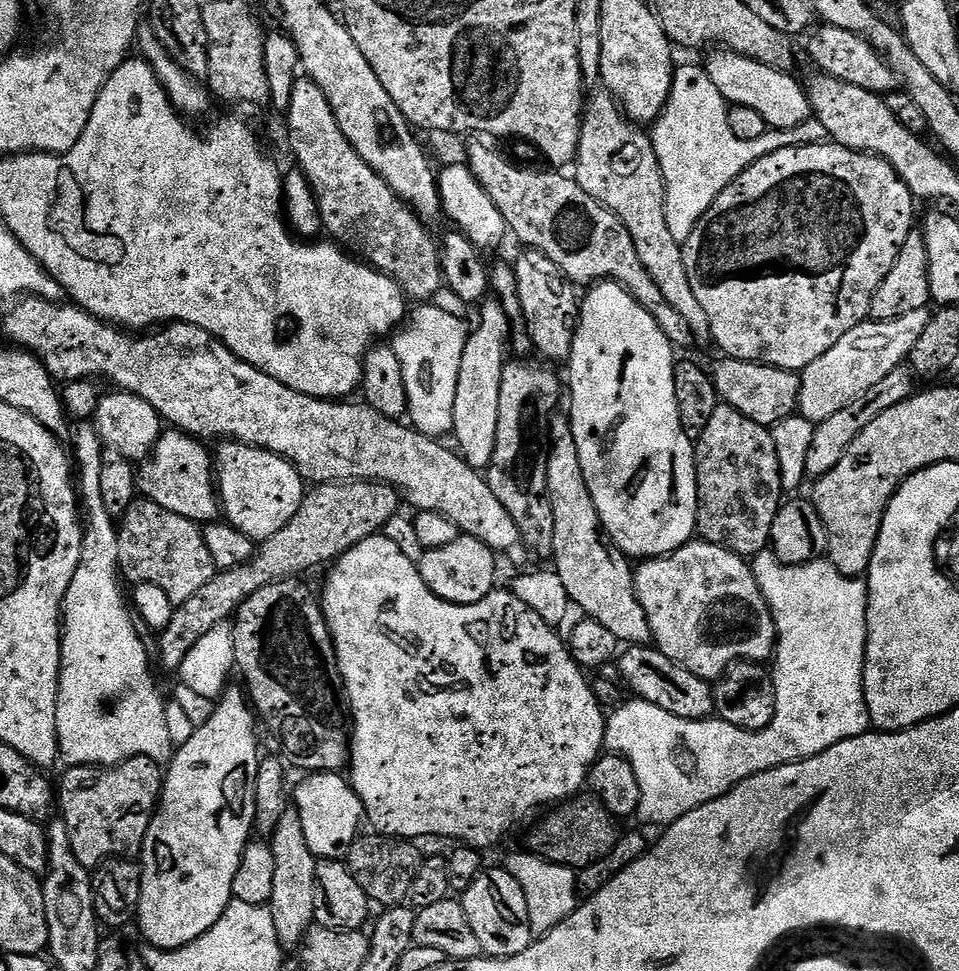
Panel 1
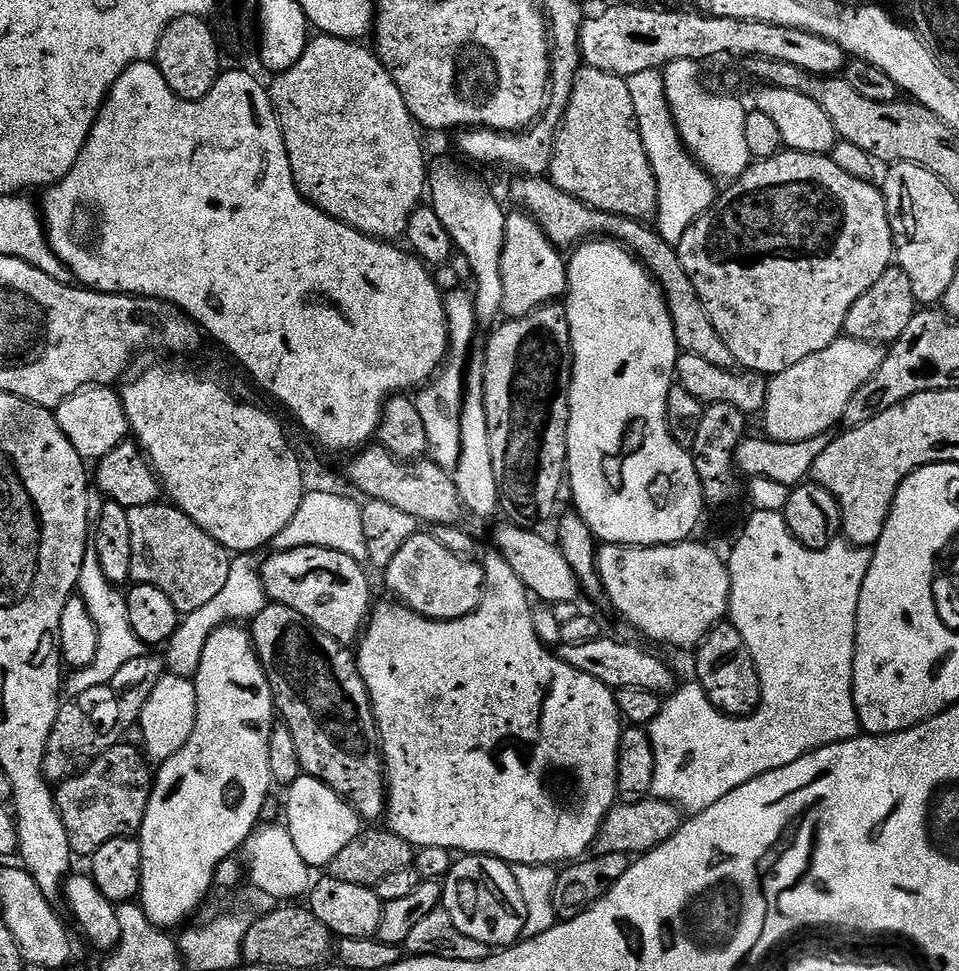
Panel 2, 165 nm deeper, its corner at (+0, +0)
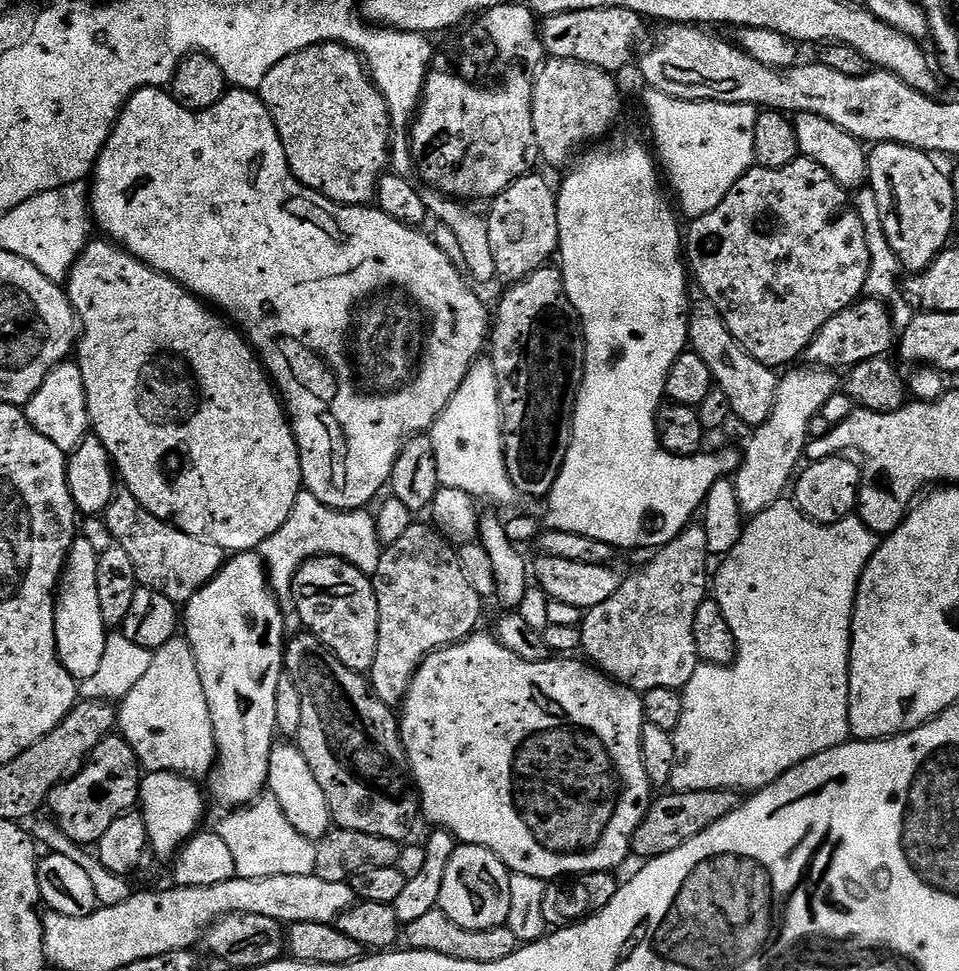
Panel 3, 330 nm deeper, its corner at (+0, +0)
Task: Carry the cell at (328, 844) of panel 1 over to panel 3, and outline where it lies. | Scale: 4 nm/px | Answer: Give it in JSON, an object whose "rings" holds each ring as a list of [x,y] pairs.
{"rings":[[[292,742],[280,743],[273,747],[270,754],[267,791],[278,802],[278,806],[282,806],[286,822],[290,822],[290,826],[294,826],[298,834],[313,842],[319,842],[334,827],[326,794],[322,794],[322,786],[318,786],[318,778],[314,778],[314,770],[310,770],[310,762],[306,762],[300,747]]]}

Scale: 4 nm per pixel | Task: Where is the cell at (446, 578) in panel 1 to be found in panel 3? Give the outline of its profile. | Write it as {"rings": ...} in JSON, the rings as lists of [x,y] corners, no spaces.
{"rings":[[[413,522],[402,538],[381,551],[378,570],[371,581],[378,598],[378,654],[374,654],[370,683],[374,695],[386,707],[395,709],[403,705],[412,675],[431,652],[458,644],[477,631],[482,598],[478,590],[470,586],[470,578],[466,578],[459,551],[436,528],[420,522]]]}

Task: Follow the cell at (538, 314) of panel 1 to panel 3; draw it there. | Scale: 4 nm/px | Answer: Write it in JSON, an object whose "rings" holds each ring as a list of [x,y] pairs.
{"rings":[[[536,175],[518,178],[491,201],[492,209],[486,212],[496,275],[501,281],[504,279],[508,286],[545,267],[551,261],[548,259],[557,255],[560,246],[557,189],[551,188],[542,177]]]}

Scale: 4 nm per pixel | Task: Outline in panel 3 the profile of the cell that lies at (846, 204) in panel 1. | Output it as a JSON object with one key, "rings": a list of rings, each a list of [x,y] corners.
{"rings":[[[801,158],[790,162],[790,166],[781,168],[749,168],[745,176],[734,182],[734,190],[730,190],[730,194],[722,198],[722,203],[715,210],[710,210],[710,214],[691,221],[686,228],[686,264],[695,283],[704,291],[706,298],[714,302],[718,314],[722,314],[726,330],[730,330],[736,341],[750,355],[758,358],[758,362],[762,362],[767,368],[780,370],[785,366],[795,365],[799,361],[796,359],[799,356],[801,359],[807,353],[810,342],[818,334],[818,330],[822,330],[822,326],[830,322],[830,318],[834,318],[861,299],[866,286],[866,274],[870,270],[870,249],[866,246],[866,230],[862,226],[862,218],[858,218],[849,193],[826,169],[818,166],[818,162]]]}

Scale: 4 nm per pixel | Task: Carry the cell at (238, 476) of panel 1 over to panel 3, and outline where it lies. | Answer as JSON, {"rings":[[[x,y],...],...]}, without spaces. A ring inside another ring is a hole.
{"rings":[[[107,238],[99,239],[93,239],[84,247],[66,281],[68,300],[76,309],[79,323],[82,325],[74,349],[74,360],[82,370],[82,382],[86,386],[86,406],[91,431],[106,446],[123,487],[147,512],[154,514],[154,518],[167,520],[186,534],[201,536],[203,540],[218,545],[228,554],[259,549],[260,544],[266,542],[270,534],[275,534],[281,528],[282,522],[286,522],[286,518],[290,518],[304,483],[296,435],[292,433],[291,419],[273,381],[252,345],[235,327],[226,323],[223,315],[217,314],[205,301],[186,291],[177,280],[172,280],[161,272],[155,272],[136,256],[131,256],[125,248]],[[171,452],[184,456],[184,469],[177,474],[176,480],[171,480],[163,468],[164,456],[170,455]]]}

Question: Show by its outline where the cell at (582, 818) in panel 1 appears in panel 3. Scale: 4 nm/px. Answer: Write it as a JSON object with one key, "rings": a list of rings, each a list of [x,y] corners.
{"rings":[[[730,788],[693,792],[665,791],[653,799],[646,818],[642,818],[638,830],[632,836],[632,852],[644,856],[645,861],[670,854],[670,850],[678,850],[678,846],[690,842],[690,838],[702,834],[702,830],[714,826],[714,822],[726,818],[726,814],[734,811],[741,802],[741,797]]]}

